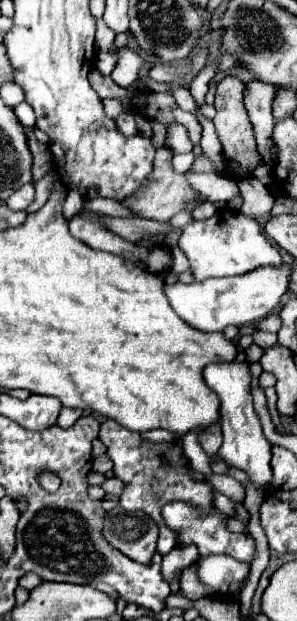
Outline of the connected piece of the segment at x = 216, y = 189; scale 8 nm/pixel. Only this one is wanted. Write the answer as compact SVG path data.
M191 172L187 175L188 183L209 200L209 202L229 202L239 194L237 182L233 178L221 178L217 174L197 174Z

